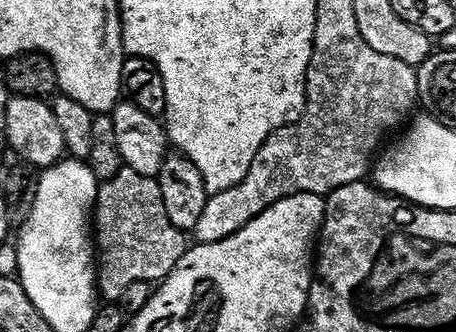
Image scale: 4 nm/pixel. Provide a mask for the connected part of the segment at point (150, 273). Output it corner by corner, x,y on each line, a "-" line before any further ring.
122,167
98,190
96,245
100,250
101,296
107,302
118,303
125,298
132,283
165,281
187,251
186,237
187,234
170,218
161,180

